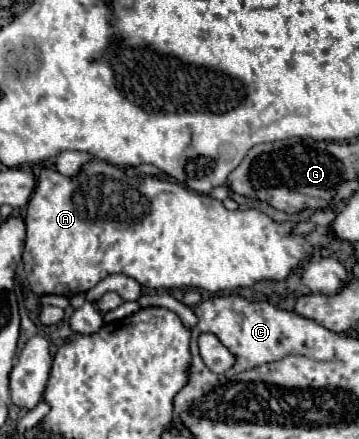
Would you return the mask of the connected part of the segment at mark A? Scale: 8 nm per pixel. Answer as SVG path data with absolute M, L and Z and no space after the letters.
M94 159L94 163L88 163L80 169L80 173L76 177L64 177L58 171L52 169L44 169L40 173L36 191L28 203L28 211L26 211L26 249L22 253L22 263L26 259L26 279L30 283L30 289L34 295L64 295L64 297L74 297L78 293L86 293L88 289L92 289L98 281L102 281L108 275L114 273L122 273L128 275L132 279L136 279L142 287L146 289L170 289L170 287L198 287L198 289L206 289L208 293L230 293L242 287L252 287L258 281L284 281L296 267L306 265L312 259L312 249L314 247L330 247L328 241L328 225L318 225L314 227L310 233L306 235L292 235L292 229L296 227L296 223L292 221L274 221L270 219L266 213L258 211L258 209L236 209L230 211L222 205L222 201L210 199L208 195L200 195L196 191L188 191L182 185L174 183L174 181L164 181L158 177L128 177L124 173L122 167L110 165L106 161Z

